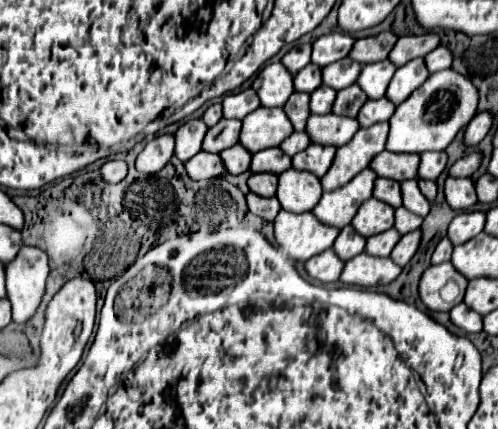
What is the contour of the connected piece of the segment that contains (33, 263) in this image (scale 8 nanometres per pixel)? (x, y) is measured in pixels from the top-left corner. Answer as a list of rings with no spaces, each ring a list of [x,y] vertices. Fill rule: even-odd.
[[[24,246],[12,264],[6,264],[8,300],[12,302],[12,318],[16,324],[26,324],[38,310],[46,292],[48,278],[46,252]]]

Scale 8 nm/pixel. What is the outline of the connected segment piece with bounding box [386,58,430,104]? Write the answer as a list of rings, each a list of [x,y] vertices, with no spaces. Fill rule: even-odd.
[[[414,58],[408,64],[400,66],[388,86],[386,98],[392,100],[394,104],[402,104],[416,88],[424,84],[424,80],[430,76],[424,58]]]

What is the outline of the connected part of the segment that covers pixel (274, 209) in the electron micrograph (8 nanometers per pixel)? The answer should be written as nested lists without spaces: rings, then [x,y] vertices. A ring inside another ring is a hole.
[[[248,192],[246,200],[248,200],[250,212],[256,214],[256,216],[260,216],[260,218],[264,218],[264,220],[268,220],[268,222],[272,222],[274,216],[282,210],[282,206],[280,206],[280,202],[278,202],[276,196],[264,198],[264,196],[258,196],[254,192]]]

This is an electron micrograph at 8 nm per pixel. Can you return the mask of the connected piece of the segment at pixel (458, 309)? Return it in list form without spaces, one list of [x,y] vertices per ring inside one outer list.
[[[464,302],[462,304],[456,304],[450,310],[450,318],[464,332],[482,332],[482,316],[478,312],[470,310]]]

